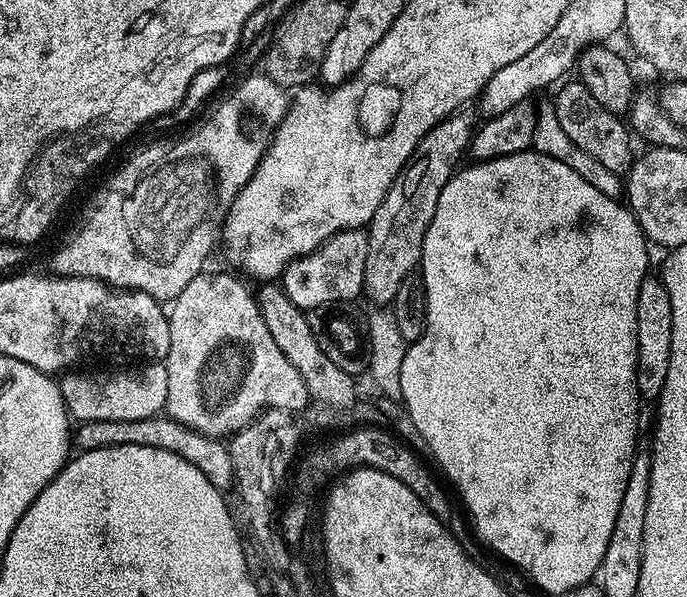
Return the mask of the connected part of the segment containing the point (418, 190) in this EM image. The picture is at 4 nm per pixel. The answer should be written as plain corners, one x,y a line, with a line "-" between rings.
468,110
438,122
438,126
418,142
407,166
394,178
390,190
386,190
382,206
374,210
374,218
366,226
368,245
363,291
365,297
369,296
376,303
373,305
391,305
402,282
417,271
426,230
430,222
434,222
434,210
438,210
438,194
442,194
442,186
450,182
454,169
461,163
459,160
465,159
477,124

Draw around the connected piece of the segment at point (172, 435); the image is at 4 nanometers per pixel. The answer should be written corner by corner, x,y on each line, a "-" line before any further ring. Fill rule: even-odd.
161,414
142,418
141,420
86,420
79,425
80,429
75,429
74,444
80,452
89,452
99,448
113,448
114,446
150,446
151,448
161,448
170,454
178,454
178,458
186,458
210,482
214,487
221,490
231,489
234,484
234,473
232,471
232,456
228,453
227,447
217,437
203,436
201,432
190,430
182,426
173,416

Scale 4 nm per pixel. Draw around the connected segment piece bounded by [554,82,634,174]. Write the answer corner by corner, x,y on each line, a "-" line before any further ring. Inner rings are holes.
561,83
559,85
560,93
554,97
558,122
561,124
562,130
566,130
566,138
570,138
570,142
574,142
574,146
578,146
578,150
586,150
586,154
590,154
590,158
594,158
594,162
598,162
598,166
606,166
606,170
617,174
627,173
634,161
633,137
630,135
629,125
621,117
610,114
610,110
606,110
606,106
601,106
594,99
594,94
590,94
590,90
586,90
584,84
568,83

